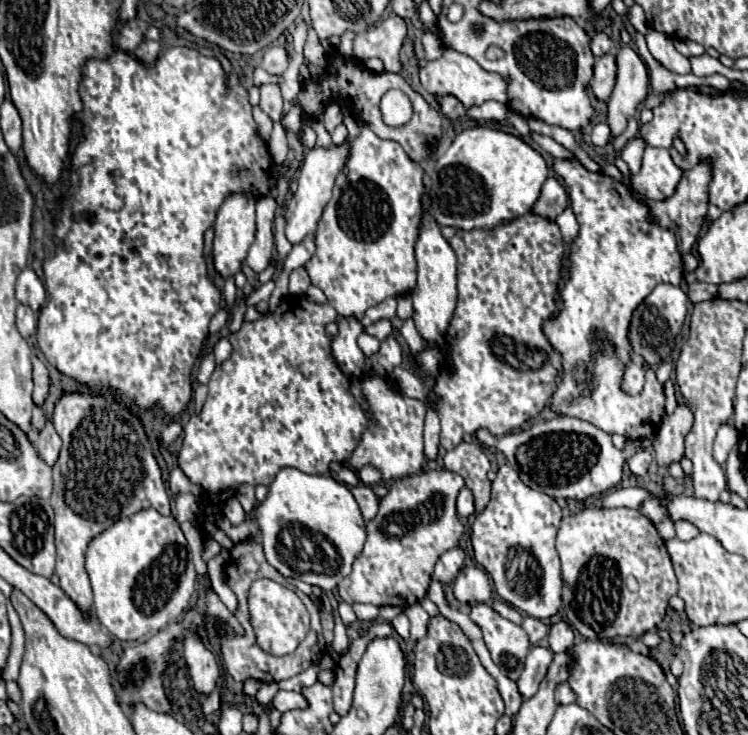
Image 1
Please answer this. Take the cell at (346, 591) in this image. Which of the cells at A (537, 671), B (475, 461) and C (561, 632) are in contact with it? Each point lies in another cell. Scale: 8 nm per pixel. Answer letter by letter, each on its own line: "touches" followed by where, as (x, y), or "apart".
A: apart
B: touches (457, 474)
C: apart

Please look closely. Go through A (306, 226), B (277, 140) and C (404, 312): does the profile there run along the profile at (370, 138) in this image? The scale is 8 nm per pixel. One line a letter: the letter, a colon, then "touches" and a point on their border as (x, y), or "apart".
A: touches (333, 186)
B: apart
C: touches (403, 293)

